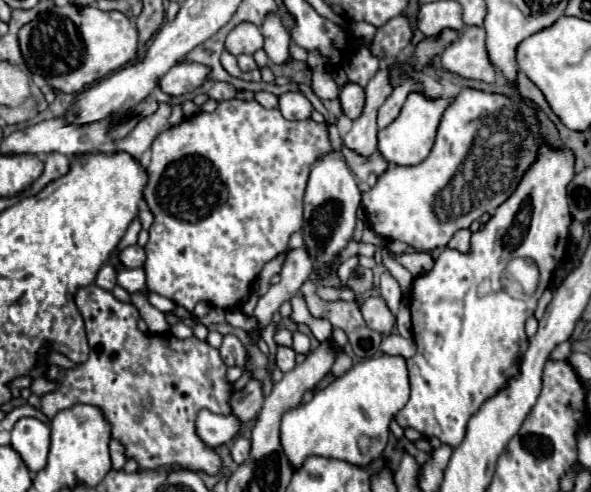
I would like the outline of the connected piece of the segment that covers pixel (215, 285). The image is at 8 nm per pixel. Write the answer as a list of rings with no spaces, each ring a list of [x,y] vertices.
[[[222,100],[214,112],[198,112],[186,120],[182,120],[176,128],[164,130],[152,144],[152,162],[146,168],[148,184],[146,184],[146,204],[154,214],[154,224],[150,228],[150,240],[146,244],[146,284],[150,292],[158,292],[160,296],[170,298],[172,302],[184,306],[186,310],[194,310],[198,302],[208,302],[214,308],[230,310],[238,308],[244,298],[250,294],[258,274],[262,272],[264,264],[274,260],[278,254],[288,252],[288,240],[294,232],[302,230],[302,198],[304,198],[304,184],[308,182],[308,172],[312,168],[312,160],[320,160],[332,152],[328,126],[318,124],[312,118],[306,120],[286,120],[278,108],[264,108],[256,100],[240,102],[240,100]]]

